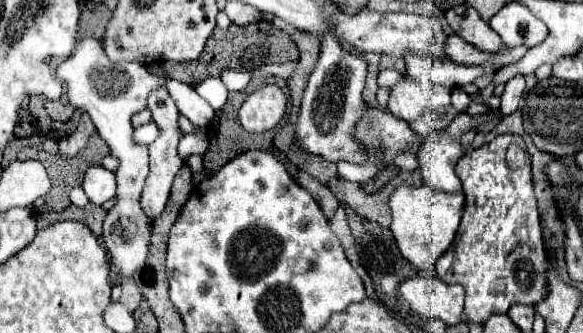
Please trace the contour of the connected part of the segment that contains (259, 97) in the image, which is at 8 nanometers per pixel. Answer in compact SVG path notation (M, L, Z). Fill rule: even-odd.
M264 85L250 93L240 109L240 123L250 133L264 133L280 123L286 109L286 97L278 85Z

